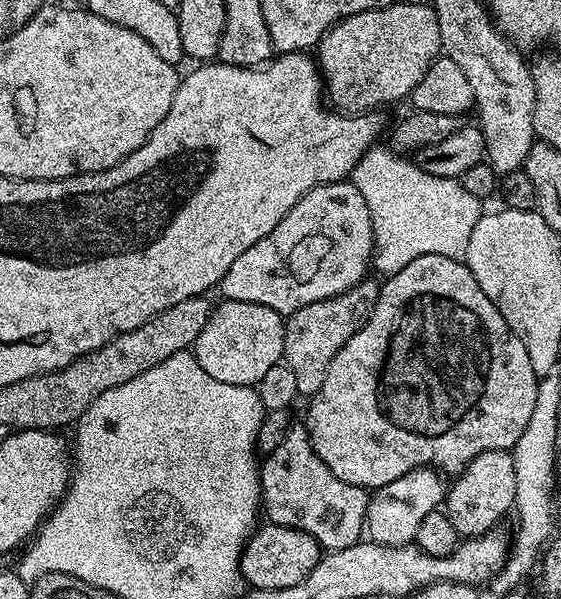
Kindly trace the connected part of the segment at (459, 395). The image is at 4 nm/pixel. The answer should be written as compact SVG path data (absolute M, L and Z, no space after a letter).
M426 255L417 257L401 269L401 273L388 275L382 280L379 289L379 300L373 313L365 321L365 325L333 357L329 365L329 373L325 373L325 382L315 395L310 396L311 408L307 411L307 436L311 438L313 449L325 465L329 465L336 477L341 481L349 481L349 485L357 485L368 489L378 489L389 485L389 481L397 481L397 477L405 477L418 467L434 467L444 476L454 477L459 475L477 457L486 451L511 451L517 445L521 433L525 433L525 425L529 425L529 417L533 415L533 405L537 403L537 389L540 376L533 373L533 365L529 362L529 352L513 329L501 317L497 305L485 297L485 289L477 285L477 277L467 268L466 262L453 257L440 255Z

